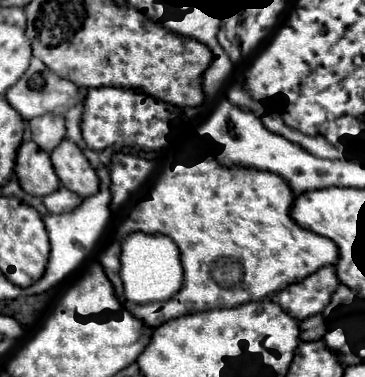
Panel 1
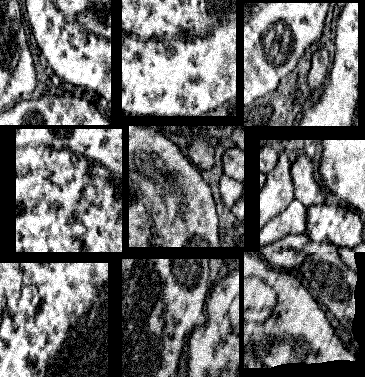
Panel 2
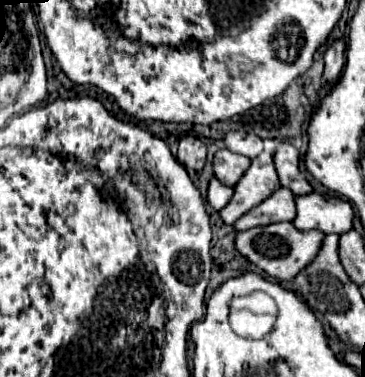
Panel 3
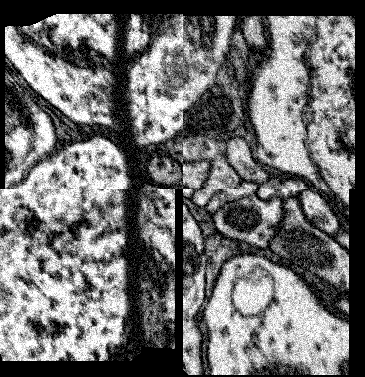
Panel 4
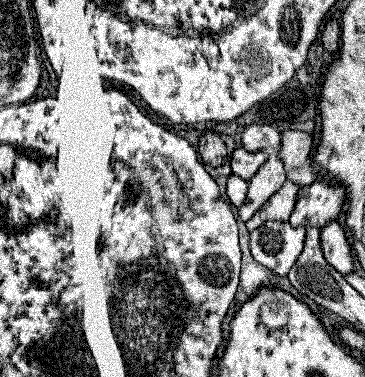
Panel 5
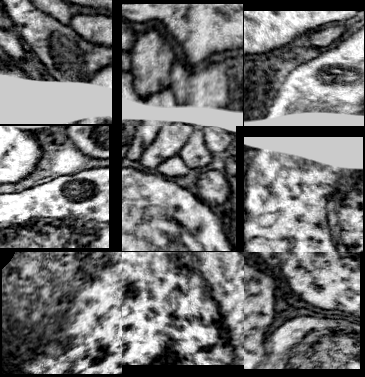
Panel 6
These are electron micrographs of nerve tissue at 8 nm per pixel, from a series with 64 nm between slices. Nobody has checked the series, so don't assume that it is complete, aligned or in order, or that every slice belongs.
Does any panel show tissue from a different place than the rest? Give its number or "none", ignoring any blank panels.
1

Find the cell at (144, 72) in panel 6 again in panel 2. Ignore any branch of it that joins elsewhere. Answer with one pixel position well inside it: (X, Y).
(327, 224)

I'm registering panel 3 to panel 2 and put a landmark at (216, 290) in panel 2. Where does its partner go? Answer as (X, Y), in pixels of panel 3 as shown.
(216, 283)

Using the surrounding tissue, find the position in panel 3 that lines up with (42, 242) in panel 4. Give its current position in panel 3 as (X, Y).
(17, 212)

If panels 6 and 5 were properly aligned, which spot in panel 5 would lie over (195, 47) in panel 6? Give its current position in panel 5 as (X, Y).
(322, 158)

